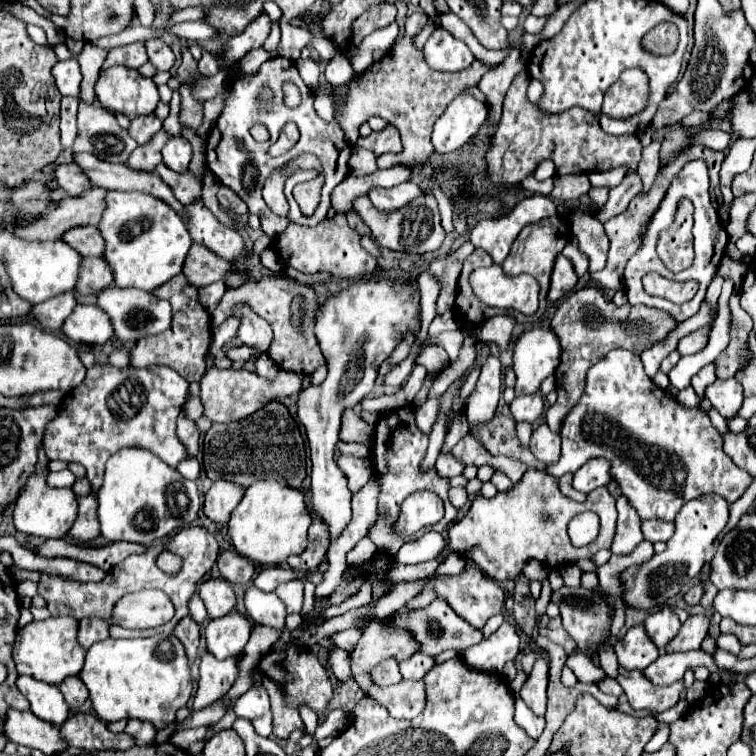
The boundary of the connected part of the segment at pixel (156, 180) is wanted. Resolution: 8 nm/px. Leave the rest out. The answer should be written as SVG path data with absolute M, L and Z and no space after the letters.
M74 153L74 163L80 165L80 169L84 169L90 183L96 187L140 189L152 193L154 197L160 197L170 207L174 207L178 215L184 215L184 207L176 201L176 197L172 197L168 185L164 185L164 181L160 181L160 177L156 177L154 173L134 173L124 163L114 165L108 161L100 161L98 157L92 157L92 153Z

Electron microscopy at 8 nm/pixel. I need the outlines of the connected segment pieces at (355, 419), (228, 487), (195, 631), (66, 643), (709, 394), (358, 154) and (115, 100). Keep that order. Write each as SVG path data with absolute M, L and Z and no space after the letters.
M352 409L344 411L340 441L356 441L356 443L370 443L374 437L374 429Z
M214 481L210 491L204 495L204 513L216 523L226 523L232 509L240 503L244 487L228 481Z
M184 617L176 629L174 635L182 641L186 655L190 659L190 663L194 663L198 659L198 643L200 643L200 627L192 621L192 617Z
M48 617L44 621L32 621L26 627L18 629L14 641L14 663L18 675L32 675L40 681L58 685L68 675L78 675L84 665L84 649L76 641L78 621L72 617Z
M736 379L715 381L706 388L705 397L724 419L734 419L742 407L742 389Z
M356 147L350 155L350 173L356 177L368 177L376 171L376 155L368 149Z
M110 67L102 69L94 85L102 107L112 113L122 113L128 119L154 113L160 97L152 79L142 77L136 69Z

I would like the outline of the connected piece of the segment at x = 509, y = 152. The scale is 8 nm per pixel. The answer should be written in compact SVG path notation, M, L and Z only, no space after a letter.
M522 71L514 77L504 97L504 113L498 123L496 135L490 141L490 149L486 151L486 183L490 183L492 189L518 185L522 179L532 175L534 167L542 159L554 161L558 175L610 171L614 167L626 167L626 175L636 173L642 153L642 143L636 135L616 137L604 133L600 129L600 123L596 121L596 115L584 111L582 107L574 107L574 111L562 113L542 113L538 105L528 101L528 85L528 71Z

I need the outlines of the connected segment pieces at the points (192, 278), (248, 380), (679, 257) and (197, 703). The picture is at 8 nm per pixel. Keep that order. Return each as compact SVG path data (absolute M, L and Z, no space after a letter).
M192 245L182 265L184 277L194 287L202 287L212 281L224 279L224 273L228 273L228 269L232 269L228 261L224 261L222 257L218 257L216 253L202 245Z
M206 369L200 381L204 415L214 423L232 423L258 411L254 407L254 373L246 369Z
M682 199L678 205L674 225L670 229L666 229L664 233L660 233L660 241L658 241L660 259L674 273L686 269L694 259L694 249L692 249L694 219L692 219L692 213L694 213L692 203L688 199Z
M204 651L200 659L202 659L200 683L198 683L196 699L192 705L194 711L218 701L234 685L234 681L240 675L236 657L228 657L224 661L218 661L210 651Z

